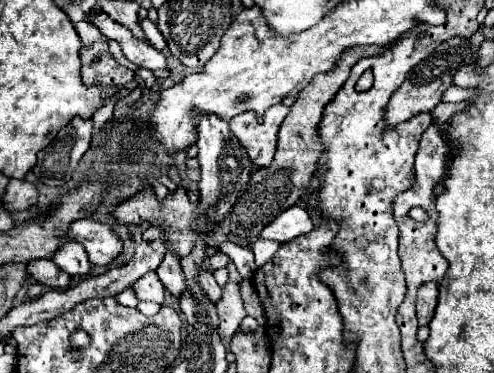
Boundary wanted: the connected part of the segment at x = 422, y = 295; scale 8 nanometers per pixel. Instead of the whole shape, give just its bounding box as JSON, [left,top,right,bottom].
[417,282,437,326]

